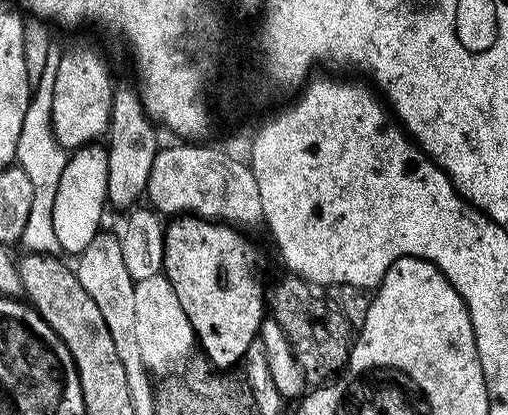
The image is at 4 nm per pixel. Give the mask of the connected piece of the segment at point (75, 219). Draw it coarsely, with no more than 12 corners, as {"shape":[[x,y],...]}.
{"shape":[[107,154],[68,157],[52,217],[61,252],[79,254],[102,231]]}

